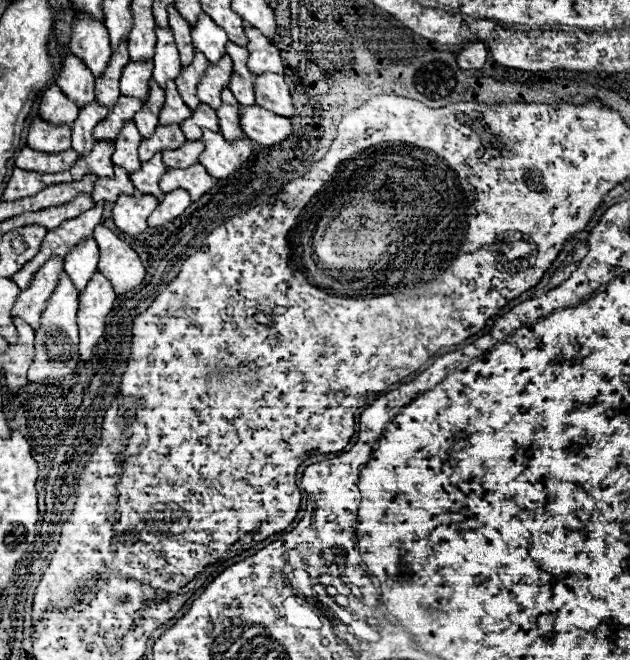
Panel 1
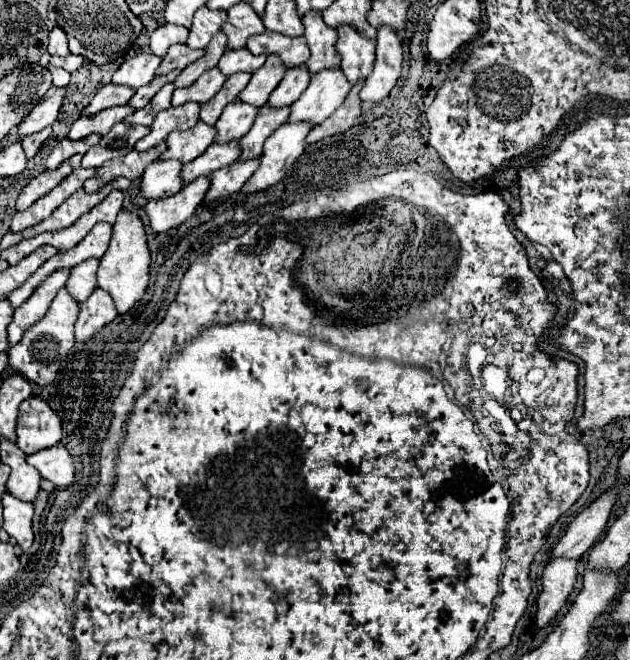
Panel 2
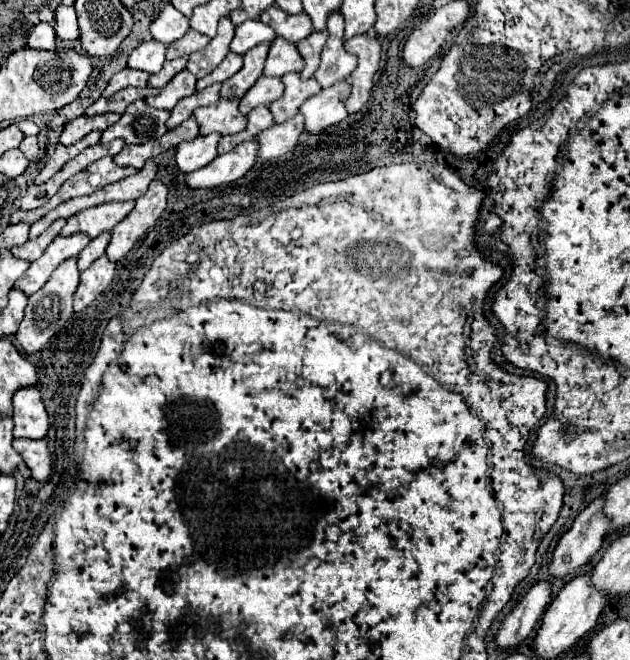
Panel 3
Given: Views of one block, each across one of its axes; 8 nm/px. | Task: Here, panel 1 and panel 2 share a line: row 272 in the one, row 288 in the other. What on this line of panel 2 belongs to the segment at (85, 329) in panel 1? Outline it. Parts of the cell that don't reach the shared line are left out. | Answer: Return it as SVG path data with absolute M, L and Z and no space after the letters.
M96 288L86 302L80 304L80 314L76 322L76 340L86 342L90 340L98 330L102 330L108 322L112 322L118 316L112 298L106 290Z

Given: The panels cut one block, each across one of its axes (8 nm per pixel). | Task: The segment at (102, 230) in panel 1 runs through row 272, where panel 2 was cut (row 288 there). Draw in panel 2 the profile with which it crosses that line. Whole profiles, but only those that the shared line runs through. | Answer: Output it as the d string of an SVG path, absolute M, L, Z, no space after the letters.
M120 210L114 222L110 246L100 258L100 266L98 266L98 286L112 296L116 310L120 314L128 312L142 298L148 286L148 268L150 268L150 250L148 250L144 222L136 212Z

